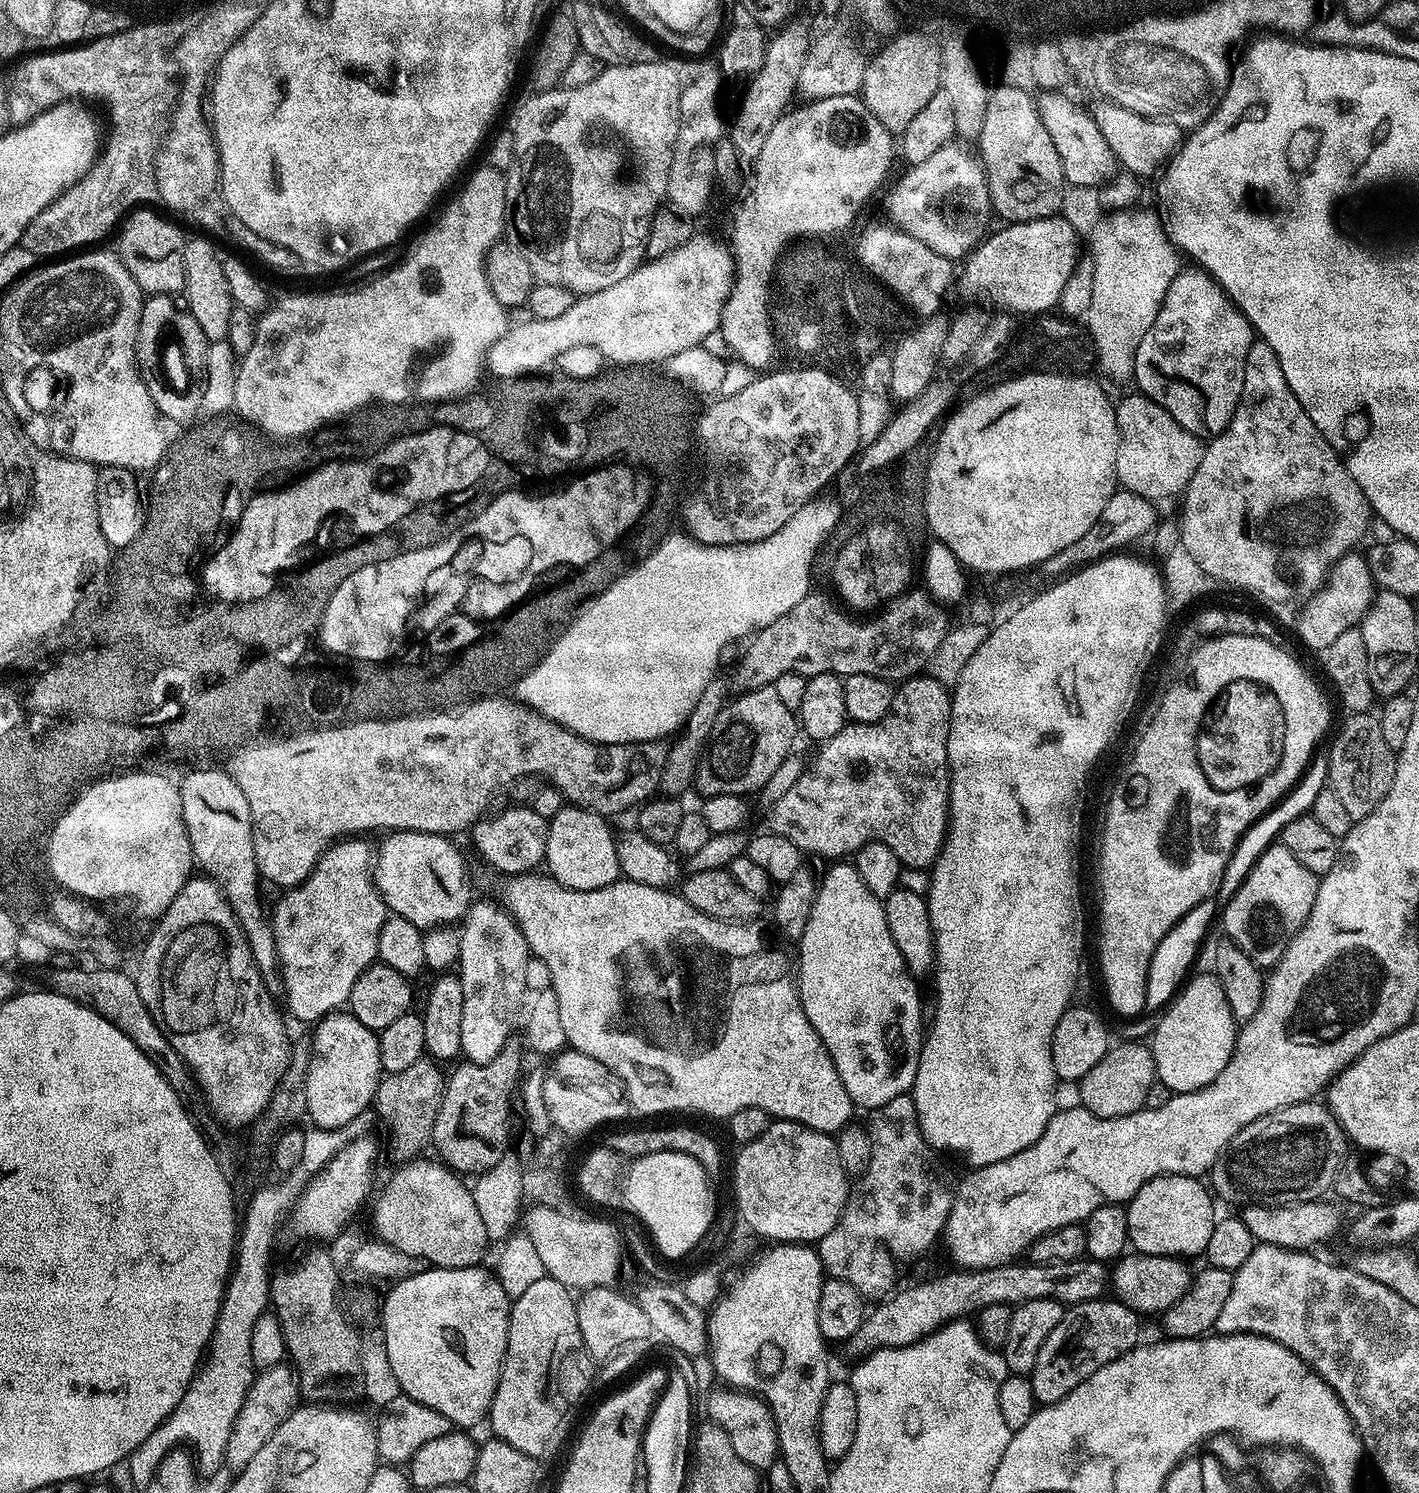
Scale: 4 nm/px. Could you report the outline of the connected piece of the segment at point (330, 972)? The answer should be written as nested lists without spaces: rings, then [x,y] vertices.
[[[344,838],[339,842],[333,843],[325,848],[321,853],[320,859],[313,867],[312,872],[305,878],[301,884],[296,887],[289,887],[284,897],[276,904],[276,909],[271,909],[270,923],[272,925],[272,934],[276,943],[276,958],[278,961],[278,973],[282,981],[282,989],[288,995],[288,1012],[287,1015],[293,1016],[296,1020],[309,1020],[315,1022],[327,1016],[329,1012],[335,1012],[343,1009],[350,998],[350,990],[354,990],[354,982],[358,982],[360,975],[370,967],[378,956],[378,940],[381,926],[388,919],[390,913],[384,899],[380,897],[379,892],[375,890],[375,885],[370,881],[370,848],[364,838]]]

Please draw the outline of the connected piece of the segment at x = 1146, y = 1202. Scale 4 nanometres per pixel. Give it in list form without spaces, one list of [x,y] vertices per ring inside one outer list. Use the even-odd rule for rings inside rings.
[[[1192,1174],[1156,1176],[1145,1182],[1138,1194],[1127,1201],[1128,1238],[1137,1253],[1177,1258],[1189,1258],[1199,1252],[1200,1255],[1207,1253],[1218,1213],[1212,1205],[1213,1193],[1207,1187],[1204,1189],[1196,1180],[1199,1179]]]

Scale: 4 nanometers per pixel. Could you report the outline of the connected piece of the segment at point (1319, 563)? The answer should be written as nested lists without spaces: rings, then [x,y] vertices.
[[[1259,338],[1253,339],[1250,346],[1250,354],[1246,354],[1246,370],[1244,371],[1244,385],[1240,395],[1240,404],[1234,410],[1226,430],[1221,436],[1213,436],[1207,441],[1202,462],[1198,462],[1198,470],[1194,470],[1194,478],[1190,478],[1187,488],[1182,493],[1184,509],[1180,512],[1180,536],[1179,543],[1183,551],[1188,551],[1188,556],[1208,576],[1216,580],[1225,580],[1244,592],[1253,592],[1261,596],[1269,605],[1273,605],[1278,599],[1283,599],[1289,593],[1295,593],[1300,598],[1309,596],[1312,591],[1324,584],[1329,570],[1348,553],[1351,553],[1356,543],[1363,536],[1367,537],[1370,525],[1374,520],[1372,507],[1368,505],[1368,499],[1351,474],[1348,473],[1348,465],[1342,459],[1339,452],[1326,442],[1326,438],[1310,422],[1310,414],[1302,410],[1302,402],[1290,390],[1290,382],[1286,382],[1286,374],[1282,374],[1282,362],[1278,362],[1278,354],[1274,354],[1273,348]]]

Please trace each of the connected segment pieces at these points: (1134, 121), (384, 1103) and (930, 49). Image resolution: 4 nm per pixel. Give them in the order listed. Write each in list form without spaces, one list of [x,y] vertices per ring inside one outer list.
[[[1100,102],[1100,105],[1094,108],[1094,115],[1098,130],[1102,130],[1106,146],[1112,152],[1115,163],[1120,163],[1120,168],[1125,173],[1131,173],[1137,178],[1152,175],[1155,177],[1176,155],[1182,143],[1181,128],[1169,120],[1152,120],[1111,102]]]
[[[425,1056],[405,1070],[385,1075],[376,1089],[374,1108],[390,1128],[390,1152],[396,1162],[415,1159],[431,1143],[434,1120],[444,1097],[445,1073],[439,1063]]]
[[[896,34],[888,42],[890,47],[875,63],[868,60],[864,65],[862,99],[871,119],[882,122],[890,133],[902,134],[906,126],[910,126],[910,121],[925,108],[926,102],[941,91],[942,48],[920,35],[901,37]]]

